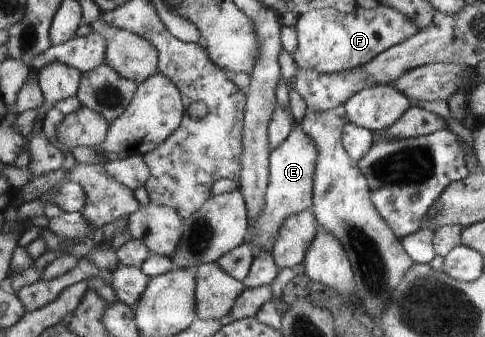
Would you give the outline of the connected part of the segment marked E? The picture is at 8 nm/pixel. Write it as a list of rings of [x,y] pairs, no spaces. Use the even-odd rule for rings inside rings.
[[[297,123],[291,131],[289,138],[279,146],[272,149],[270,154],[270,181],[265,194],[265,210],[255,220],[253,226],[253,238],[251,248],[256,254],[269,250],[274,246],[273,240],[280,236],[279,230],[285,224],[287,218],[303,211],[311,210],[314,205],[315,194],[315,170],[317,170],[317,158],[319,150],[311,136]]]

